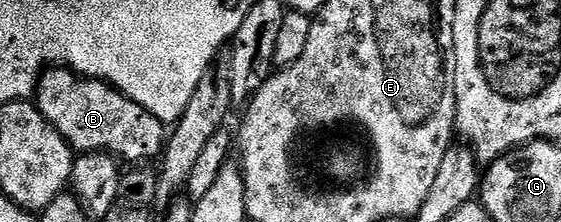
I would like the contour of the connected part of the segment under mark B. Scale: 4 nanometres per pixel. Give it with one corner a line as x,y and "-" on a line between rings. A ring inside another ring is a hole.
49,66
36,83
34,106
76,153
99,151
128,165
161,158
166,125
102,79
86,79
67,67
-
125,159
125,160
124,160

